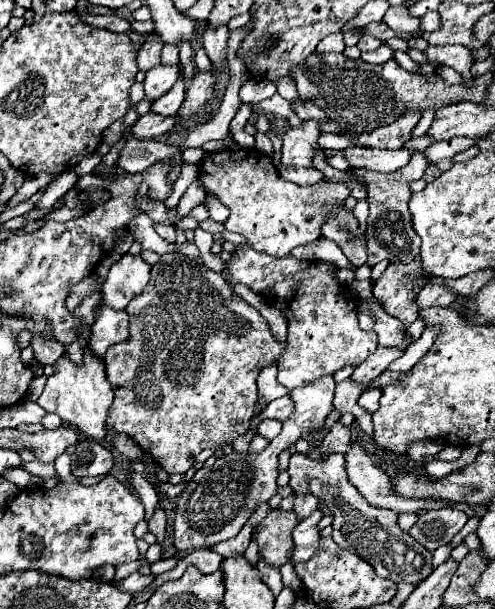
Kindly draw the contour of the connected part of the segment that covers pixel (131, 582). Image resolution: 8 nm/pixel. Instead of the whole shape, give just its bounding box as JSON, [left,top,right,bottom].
[112,571,154,593]

